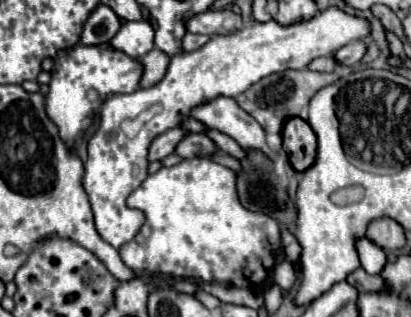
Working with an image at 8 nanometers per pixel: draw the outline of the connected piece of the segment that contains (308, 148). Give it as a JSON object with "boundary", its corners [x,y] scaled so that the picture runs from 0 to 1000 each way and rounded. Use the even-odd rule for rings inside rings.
{"boundary":[[[698,375],[689,401],[689,470],[718,539],[742,539],[762,521],[771,483],[771,438],[747,382]]]}

